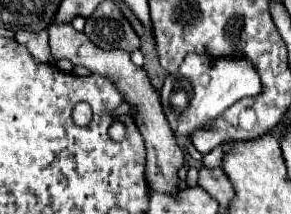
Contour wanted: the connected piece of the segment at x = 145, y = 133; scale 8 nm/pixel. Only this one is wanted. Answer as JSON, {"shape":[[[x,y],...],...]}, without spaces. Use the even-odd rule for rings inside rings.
{"shape":[[[52,21],[48,25],[48,43],[50,43],[50,51],[52,57],[56,61],[60,59],[68,59],[72,61],[72,65],[82,65],[88,67],[92,73],[98,73],[102,77],[106,77],[122,95],[124,103],[130,107],[130,113],[136,121],[136,127],[140,129],[144,141],[146,141],[146,177],[150,181],[150,187],[154,193],[166,193],[166,195],[178,195],[180,187],[178,187],[178,171],[184,167],[184,151],[176,141],[174,131],[170,129],[162,105],[160,105],[160,95],[158,91],[152,87],[148,73],[142,67],[136,67],[130,61],[130,53],[122,51],[122,49],[112,49],[112,51],[102,51],[100,47],[96,47],[82,31],[76,31],[70,23],[58,23]]]}

